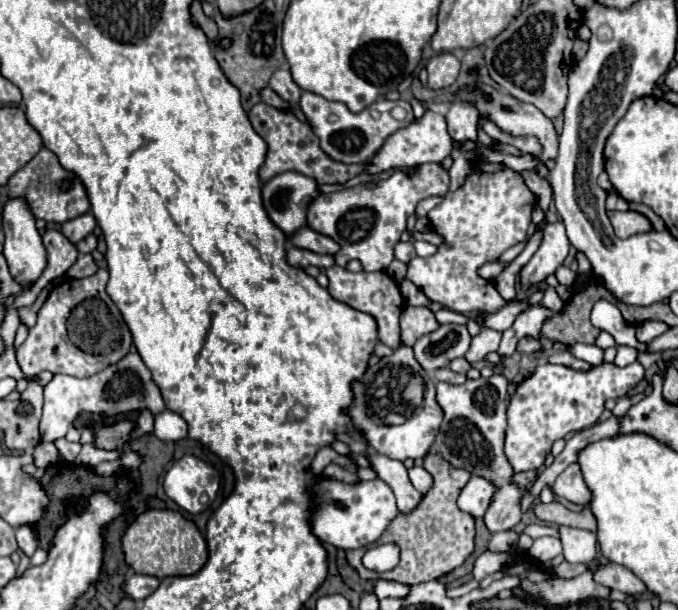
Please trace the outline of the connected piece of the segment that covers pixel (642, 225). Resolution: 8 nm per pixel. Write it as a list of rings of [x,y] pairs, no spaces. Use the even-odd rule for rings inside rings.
[[[607,212],[611,226],[615,226],[615,234],[619,238],[629,238],[633,234],[639,232],[649,232],[651,230],[651,222],[637,212]]]

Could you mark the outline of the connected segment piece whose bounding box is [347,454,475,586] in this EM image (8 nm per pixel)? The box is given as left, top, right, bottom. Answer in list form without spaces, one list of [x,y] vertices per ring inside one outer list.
[[[427,454],[425,456],[425,470],[431,472],[433,476],[433,488],[423,496],[419,508],[411,514],[399,514],[383,532],[383,536],[379,538],[377,544],[397,544],[401,550],[401,560],[393,570],[387,572],[373,572],[367,570],[361,564],[363,554],[367,552],[367,548],[359,548],[359,550],[349,550],[347,552],[347,562],[359,572],[359,576],[363,580],[395,580],[407,586],[419,584],[419,582],[427,582],[427,580],[437,580],[439,576],[459,568],[473,552],[475,548],[475,526],[473,526],[473,516],[469,516],[467,512],[457,508],[457,496],[461,492],[461,488],[467,484],[467,480],[471,478],[469,472],[465,470],[457,470],[453,468],[449,462],[445,462],[441,456],[437,454]]]

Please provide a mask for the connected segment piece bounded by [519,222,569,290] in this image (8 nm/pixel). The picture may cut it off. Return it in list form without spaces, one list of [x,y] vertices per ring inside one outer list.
[[[561,222],[547,224],[539,250],[533,254],[533,258],[523,266],[519,274],[521,288],[529,290],[533,286],[543,286],[547,276],[555,274],[555,270],[563,264],[567,254],[569,254],[569,238],[565,226]]]

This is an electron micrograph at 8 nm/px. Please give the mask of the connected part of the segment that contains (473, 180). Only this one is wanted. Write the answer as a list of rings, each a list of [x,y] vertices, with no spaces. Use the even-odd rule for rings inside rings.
[[[477,158],[465,184],[455,192],[445,194],[445,202],[437,204],[429,214],[429,222],[447,244],[439,246],[439,252],[429,258],[413,258],[409,262],[407,278],[419,286],[427,298],[441,306],[461,314],[497,312],[505,306],[493,282],[477,276],[477,268],[483,262],[497,260],[505,250],[521,244],[529,236],[531,210],[537,204],[537,196],[527,188],[521,174],[505,164],[487,162]]]

